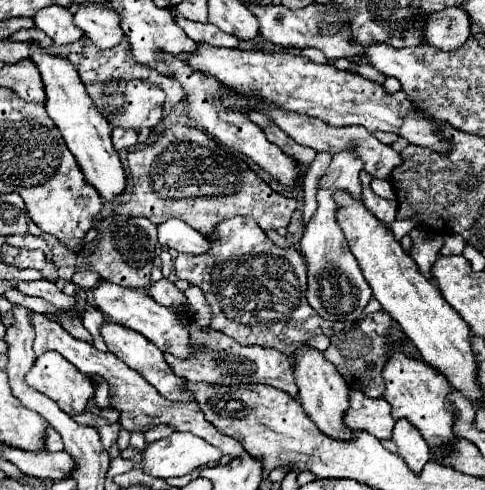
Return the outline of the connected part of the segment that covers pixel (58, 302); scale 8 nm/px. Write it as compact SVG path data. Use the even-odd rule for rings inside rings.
M38 280L38 282L18 282L18 290L28 294L28 296L38 296L44 298L46 302L54 304L56 308L70 312L78 310L78 298L76 296L66 296L54 282L48 280Z

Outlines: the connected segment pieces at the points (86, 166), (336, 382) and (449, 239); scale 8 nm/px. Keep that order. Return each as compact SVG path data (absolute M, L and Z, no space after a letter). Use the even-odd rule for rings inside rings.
M30 44L30 50L32 50L32 62L38 66L44 86L46 86L48 116L54 120L54 124L62 132L62 138L64 138L68 150L72 152L72 156L76 158L80 170L84 174L84 180L90 186L94 186L96 192L106 202L112 202L118 194L124 192L126 174L124 174L122 162L118 158L118 152L112 146L112 140L110 140L112 128L110 128L108 120L102 116L102 112L92 102L82 80L78 78L78 72L74 70L74 66L68 60L48 54L48 50L40 48L38 44Z
M300 346L296 354L298 354L298 362L294 364L294 374L296 374L296 384L300 388L298 400L302 408L308 412L308 416L318 424L318 428L324 434L344 440L344 436L348 436L350 432L350 428L344 424L344 416L348 412L348 400L350 400L350 386L338 374L338 370L322 356L322 352L310 346Z
M450 234L450 236L446 236L446 242L444 242L444 246L442 246L440 254L442 254L442 256L462 254L464 246L466 246L466 242L464 242L464 238L462 238L462 236L458 236L458 234Z

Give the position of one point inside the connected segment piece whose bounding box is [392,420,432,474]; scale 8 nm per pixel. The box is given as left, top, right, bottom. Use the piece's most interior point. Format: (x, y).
(413, 449)

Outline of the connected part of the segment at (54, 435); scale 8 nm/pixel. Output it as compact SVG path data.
M48 428L48 432L46 432L46 448L50 450L50 452L56 452L56 450L64 450L64 444L62 444L62 440L60 440L60 436L58 436L58 432L56 430L52 430L52 428Z

